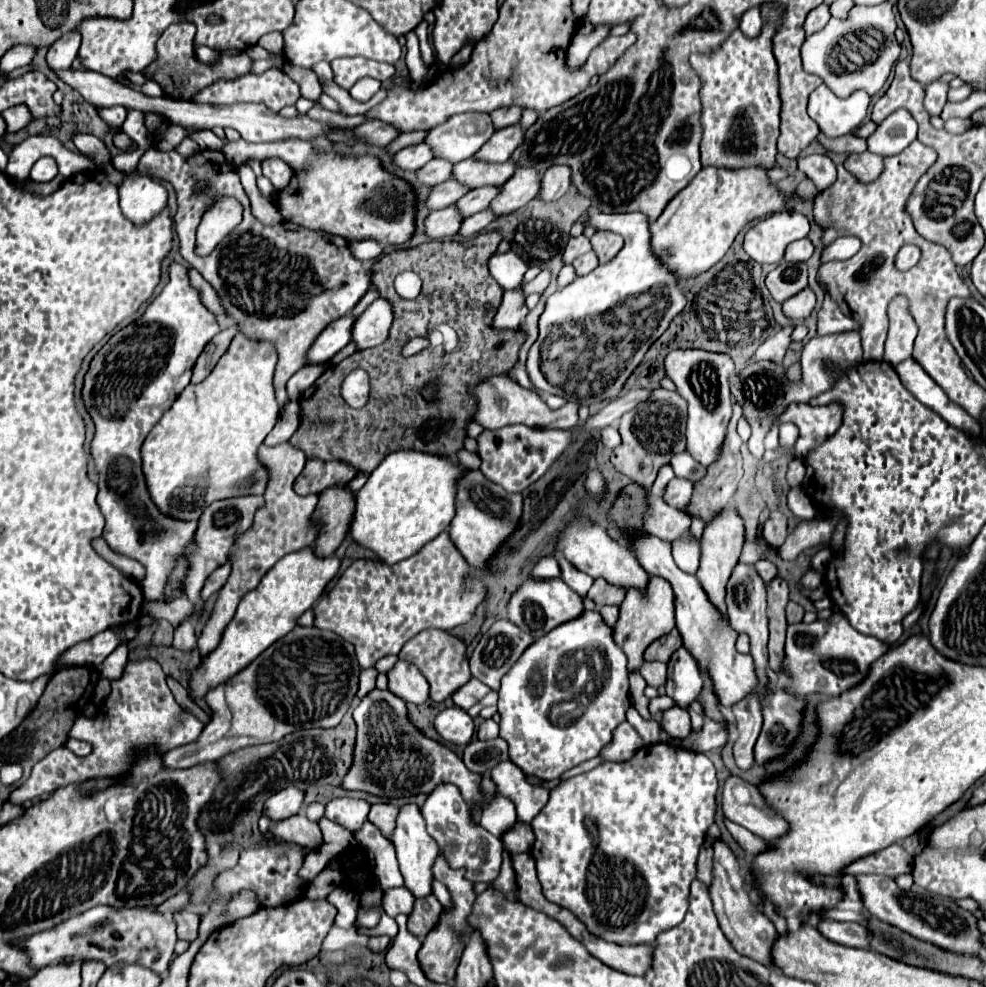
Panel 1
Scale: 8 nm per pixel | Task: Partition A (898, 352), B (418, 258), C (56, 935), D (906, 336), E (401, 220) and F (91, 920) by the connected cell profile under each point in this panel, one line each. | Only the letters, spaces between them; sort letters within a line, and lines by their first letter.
A D
B
C F
E

